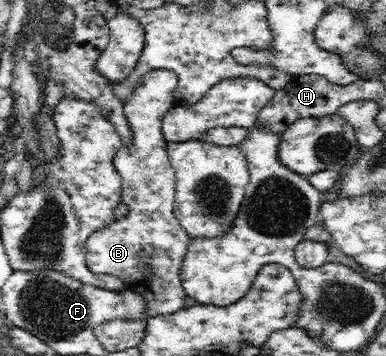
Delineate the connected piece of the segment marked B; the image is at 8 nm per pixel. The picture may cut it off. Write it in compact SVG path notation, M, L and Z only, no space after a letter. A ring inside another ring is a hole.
M154 69L150 72L144 74L144 76L136 83L134 92L131 94L130 100L127 100L124 103L124 116L128 119L128 125L130 125L130 129L132 129L132 144L130 146L122 146L121 150L116 152L115 158L113 160L114 166L118 171L118 174L122 179L122 192L121 192L121 202L126 204L129 208L129 213L123 219L115 219L110 226L104 226L104 228L99 228L96 232L92 233L88 236L86 240L86 252L85 252L85 261L86 266L92 273L94 274L109 274L112 277L120 277L124 279L124 284L126 284L125 290L131 290L136 293L140 293L144 299L146 299L146 310L144 310L144 318L155 317L158 315L172 314L182 310L184 308L184 298L186 298L187 294L184 290L184 287L181 283L180 274L180 264L185 256L186 246L188 244L188 240L190 236L183 229L183 226L179 223L177 219L176 210L175 210L175 192L176 192L176 175L174 167L170 162L169 157L167 156L166 144L167 140L164 138L162 134L162 118L164 115L172 108L174 108L175 101L174 97L172 97L173 92L176 90L176 86L178 86L178 77L176 73L172 70L168 69Z

